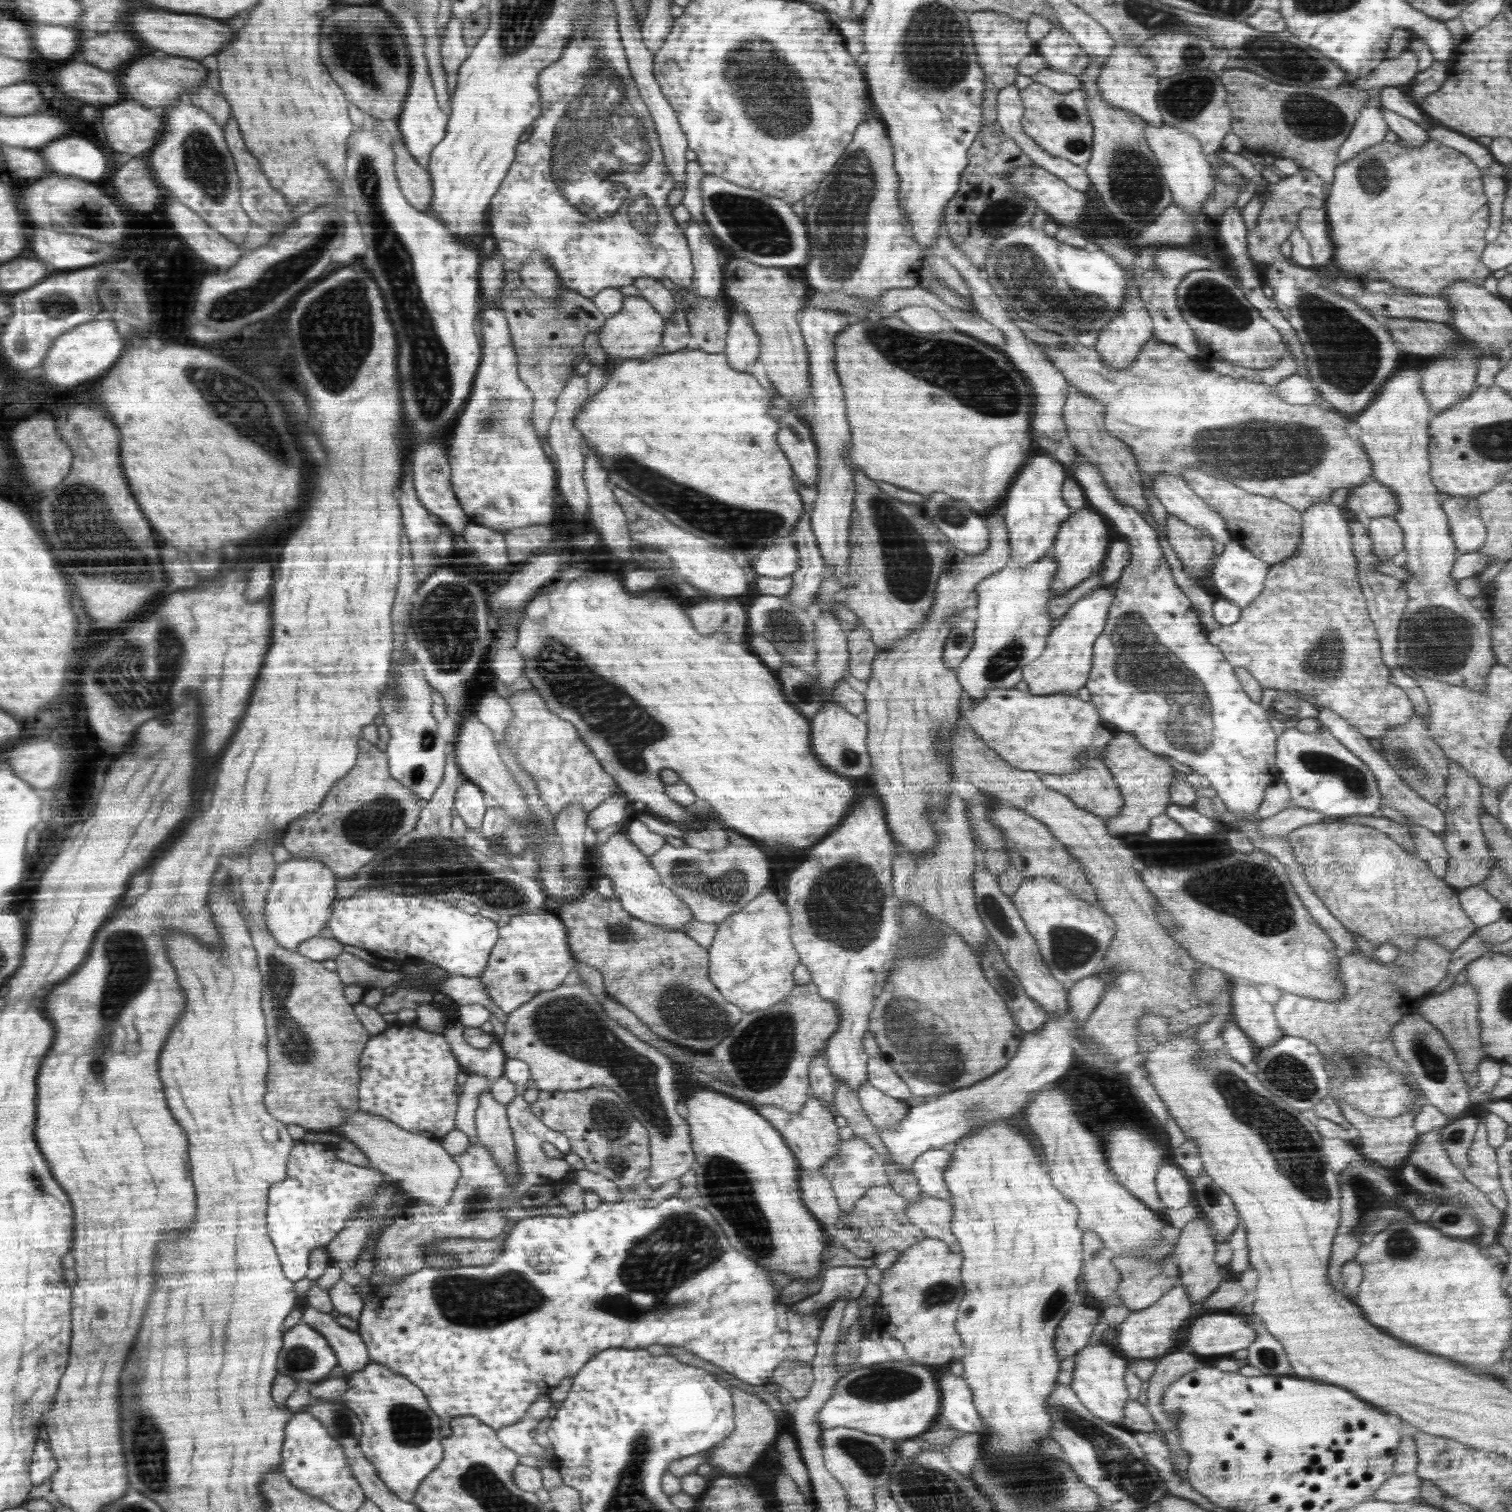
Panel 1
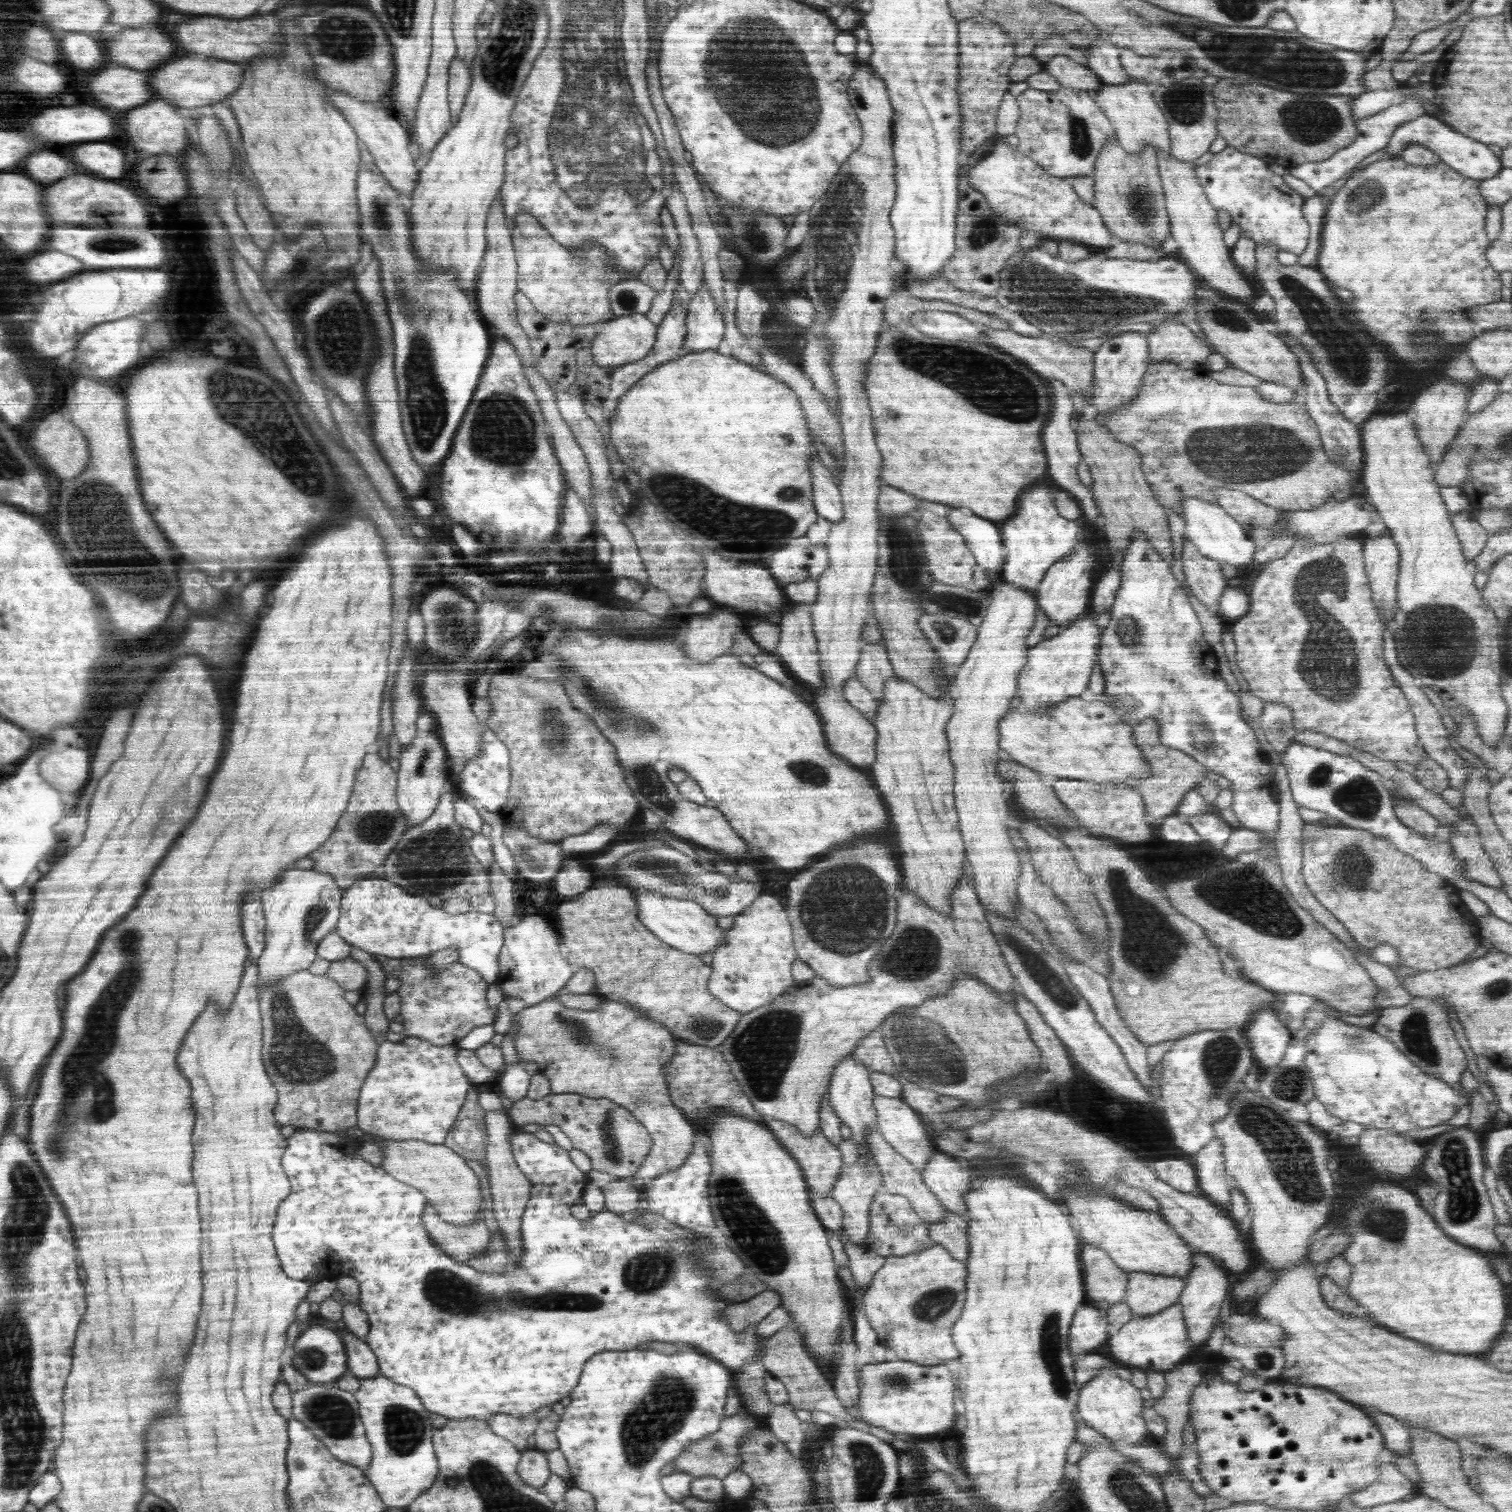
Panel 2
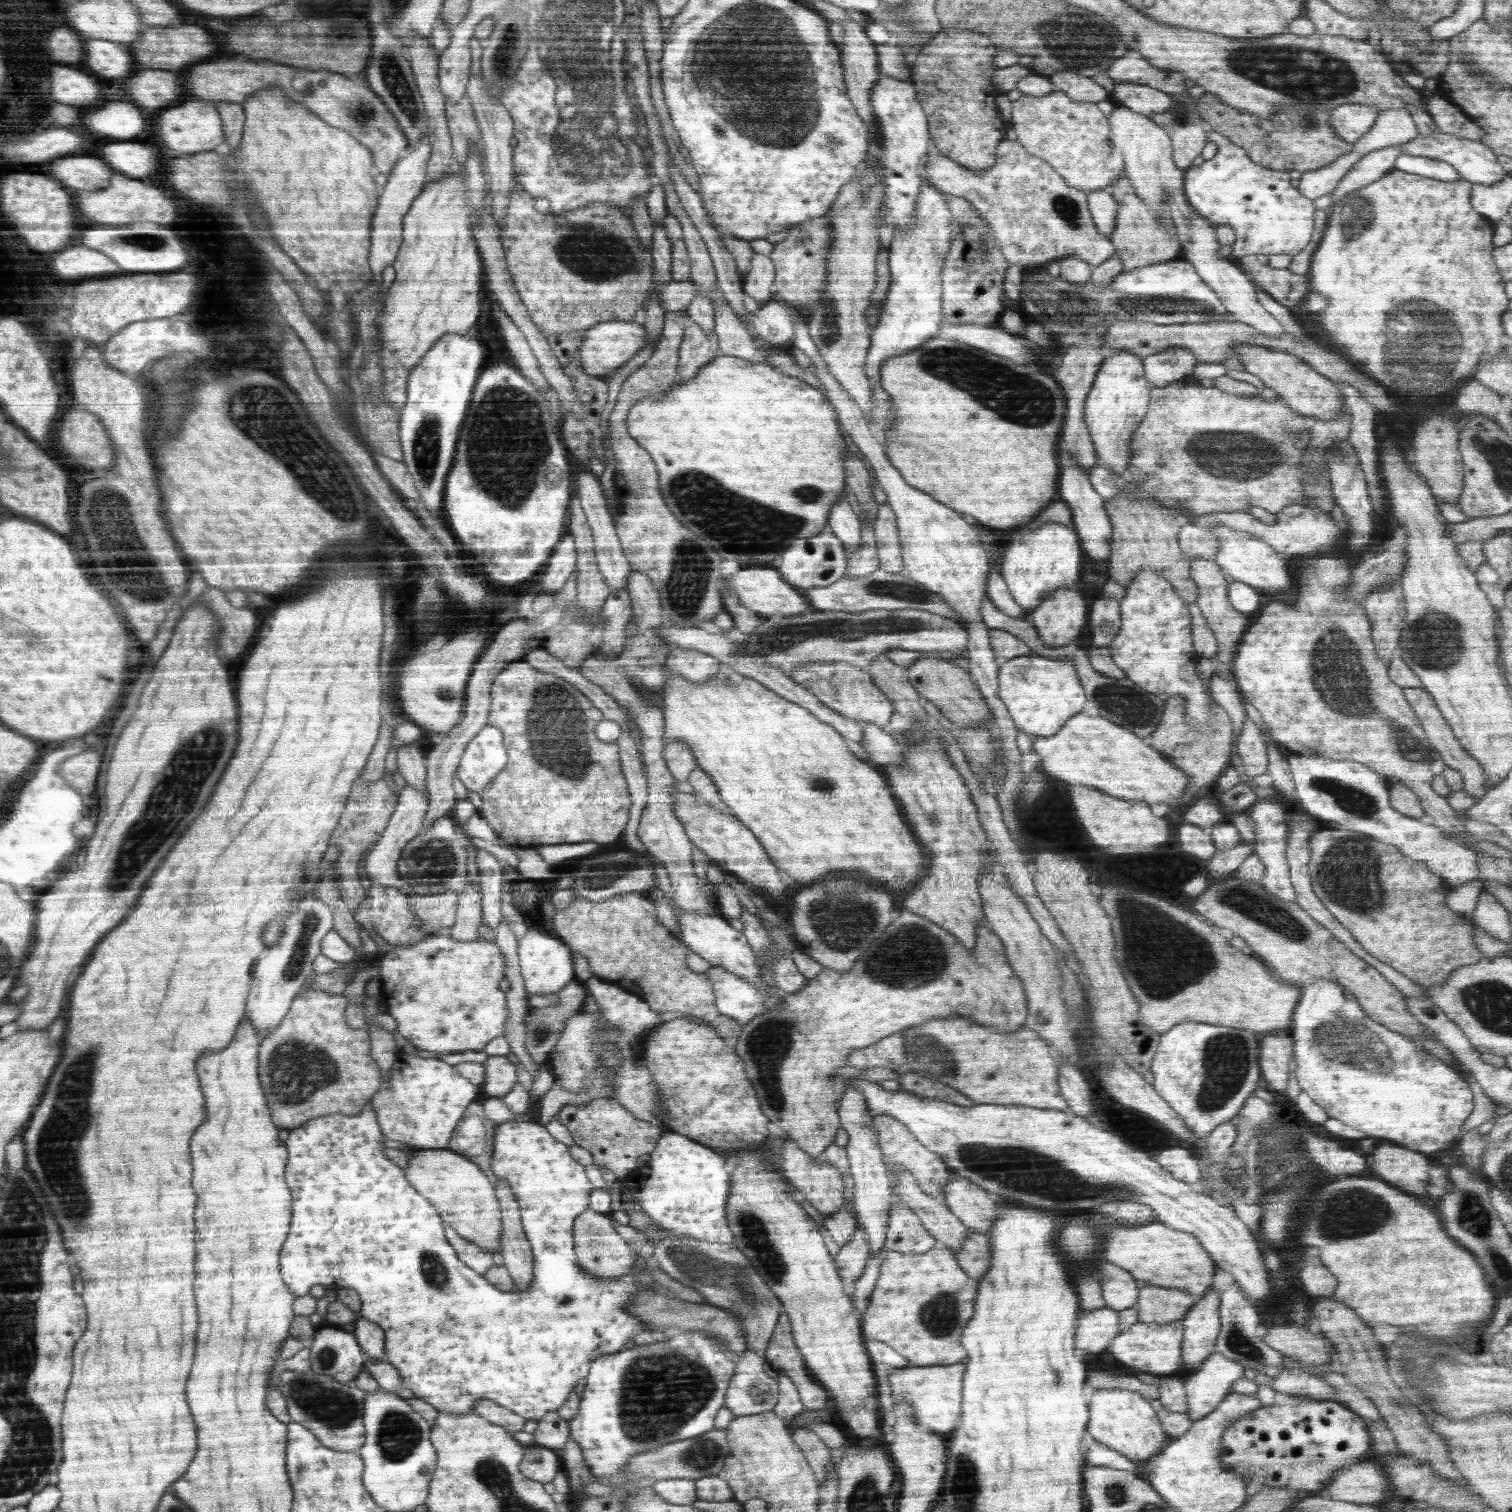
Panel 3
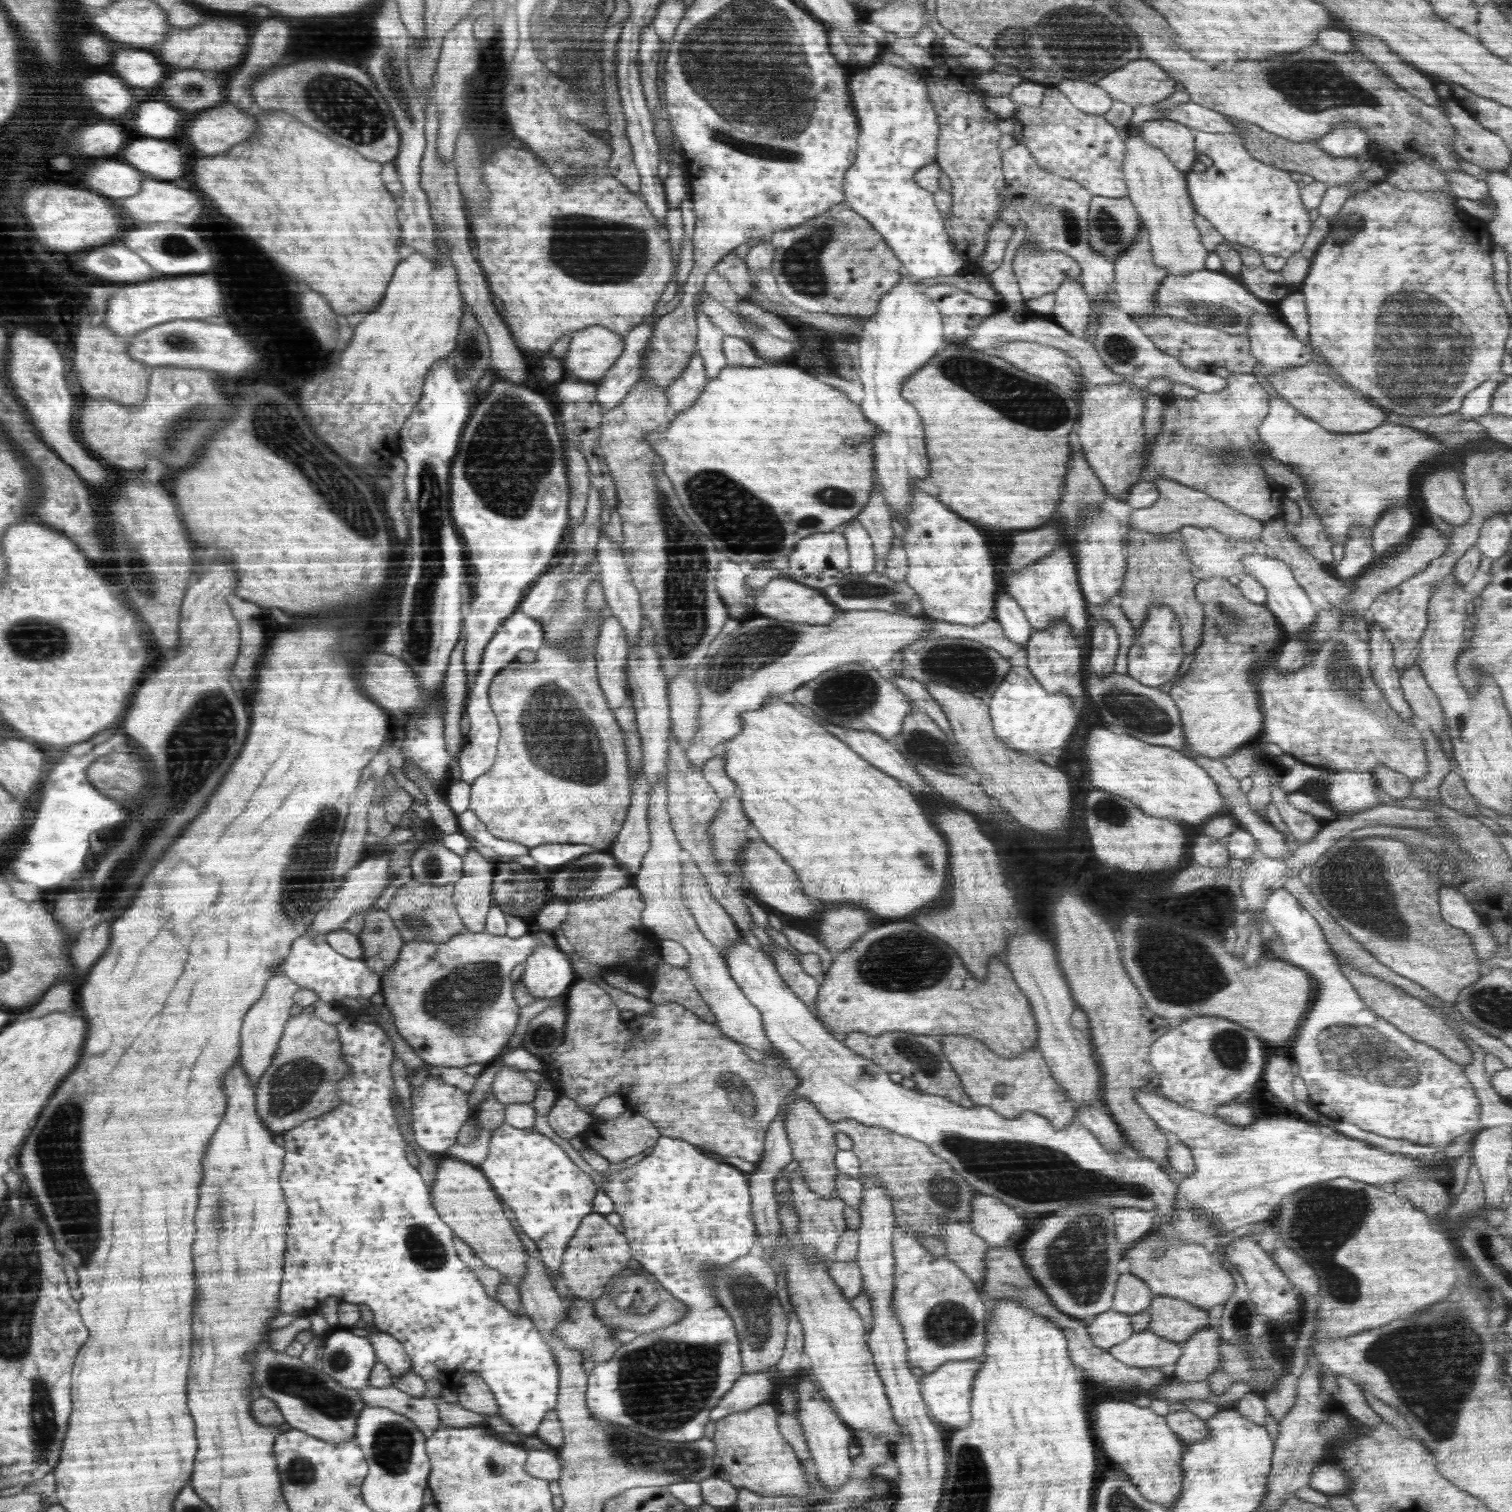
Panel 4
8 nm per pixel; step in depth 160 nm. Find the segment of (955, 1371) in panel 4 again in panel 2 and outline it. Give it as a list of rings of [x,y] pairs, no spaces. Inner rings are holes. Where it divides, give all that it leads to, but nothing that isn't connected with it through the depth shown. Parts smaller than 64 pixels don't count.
[[[904,1360],[869,1363],[859,1371],[858,1388],[856,1410],[847,1410],[856,1420],[895,1434],[942,1436],[954,1426],[954,1382],[945,1363],[934,1366]]]

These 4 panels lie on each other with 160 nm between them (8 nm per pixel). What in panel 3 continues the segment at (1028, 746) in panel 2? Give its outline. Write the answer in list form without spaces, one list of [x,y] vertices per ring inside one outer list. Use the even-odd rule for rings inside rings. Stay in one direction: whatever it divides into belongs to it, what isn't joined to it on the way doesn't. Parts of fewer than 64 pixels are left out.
[[[1084,710],[1070,717],[1061,729],[1060,733],[1050,738],[1032,736],[1031,742],[1032,750],[1040,759],[1039,768],[1054,780],[1094,787],[1127,801],[1147,802],[1150,805],[1169,804],[1171,800],[1176,800],[1171,807],[1187,807],[1182,802],[1182,795],[1189,784],[1189,776],[1140,736],[1103,716]]]

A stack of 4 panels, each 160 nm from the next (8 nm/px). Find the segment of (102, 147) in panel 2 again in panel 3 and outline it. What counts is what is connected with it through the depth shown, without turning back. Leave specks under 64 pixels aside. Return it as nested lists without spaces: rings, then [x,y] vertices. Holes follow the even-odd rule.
[[[116,142],[106,146],[100,156],[120,174],[144,178],[160,166],[159,150],[152,142]]]

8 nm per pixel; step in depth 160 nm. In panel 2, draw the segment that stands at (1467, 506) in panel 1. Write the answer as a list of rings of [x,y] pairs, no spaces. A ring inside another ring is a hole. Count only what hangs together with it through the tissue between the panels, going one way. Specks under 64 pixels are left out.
[[[1465,512],[1452,515],[1451,524],[1463,548],[1463,555],[1470,561],[1475,559],[1487,543],[1487,532]]]

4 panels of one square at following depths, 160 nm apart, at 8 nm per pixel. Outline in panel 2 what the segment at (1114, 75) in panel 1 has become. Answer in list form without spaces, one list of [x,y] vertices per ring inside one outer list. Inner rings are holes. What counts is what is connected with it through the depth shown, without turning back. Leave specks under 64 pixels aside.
[[[1130,76],[1127,83],[1122,83],[1121,85],[1103,83],[1096,91],[1094,100],[1115,128],[1114,132],[1119,145],[1127,153],[1137,153],[1146,145],[1152,145],[1156,152],[1165,152],[1167,156],[1171,154],[1169,126],[1164,116],[1162,116],[1160,108],[1156,106],[1153,91],[1154,87],[1149,82],[1142,82]]]

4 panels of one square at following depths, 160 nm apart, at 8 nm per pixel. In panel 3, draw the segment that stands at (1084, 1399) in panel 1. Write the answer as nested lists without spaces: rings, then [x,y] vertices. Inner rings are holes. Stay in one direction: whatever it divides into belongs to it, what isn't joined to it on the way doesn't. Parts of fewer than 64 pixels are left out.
[[[1100,1389],[1089,1399],[1087,1436],[1110,1450],[1128,1457],[1141,1467],[1150,1457],[1170,1444],[1170,1436],[1164,1433],[1157,1412],[1140,1393],[1122,1389]]]

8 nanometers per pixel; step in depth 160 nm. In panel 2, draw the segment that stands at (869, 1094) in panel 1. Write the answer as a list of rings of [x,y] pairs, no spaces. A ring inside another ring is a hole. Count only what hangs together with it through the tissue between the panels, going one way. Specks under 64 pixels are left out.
[[[876,1097],[874,1105],[877,1111],[876,1128],[884,1135],[886,1142],[894,1147],[901,1155],[913,1163],[920,1172],[934,1154],[934,1145],[928,1140],[921,1114],[908,1106],[902,1098]]]

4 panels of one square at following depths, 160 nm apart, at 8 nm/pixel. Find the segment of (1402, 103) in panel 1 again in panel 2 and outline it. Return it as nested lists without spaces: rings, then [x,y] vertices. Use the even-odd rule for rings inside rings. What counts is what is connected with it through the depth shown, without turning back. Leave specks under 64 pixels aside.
[[[1424,114],[1420,118],[1405,122],[1396,129],[1389,140],[1388,153],[1384,158],[1398,157],[1403,148],[1410,143],[1418,143],[1422,146],[1426,145],[1432,152],[1435,152],[1442,161],[1451,166],[1464,176],[1484,180],[1496,176],[1502,169],[1501,157],[1494,154],[1488,149],[1488,145],[1482,144],[1476,140],[1468,138],[1465,134],[1458,132],[1456,129],[1435,116]]]

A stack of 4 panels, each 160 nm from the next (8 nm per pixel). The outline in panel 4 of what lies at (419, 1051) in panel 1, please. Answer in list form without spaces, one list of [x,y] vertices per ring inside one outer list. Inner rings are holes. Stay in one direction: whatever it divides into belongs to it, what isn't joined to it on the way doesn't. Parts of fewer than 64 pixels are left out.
[[[428,1076],[419,1087],[410,1089],[410,1116],[412,1116],[412,1130],[414,1140],[422,1149],[428,1152],[445,1152],[456,1142],[460,1126],[468,1120],[470,1114],[469,1094],[457,1086],[446,1083],[438,1076]]]

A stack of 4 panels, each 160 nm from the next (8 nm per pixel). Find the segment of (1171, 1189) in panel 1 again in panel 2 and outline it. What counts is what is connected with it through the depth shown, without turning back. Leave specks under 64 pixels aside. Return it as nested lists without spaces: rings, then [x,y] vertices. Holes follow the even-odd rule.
[[[1162,1158],[1150,1161],[1160,1180],[1182,1192],[1197,1192],[1197,1176],[1192,1161],[1184,1158]]]

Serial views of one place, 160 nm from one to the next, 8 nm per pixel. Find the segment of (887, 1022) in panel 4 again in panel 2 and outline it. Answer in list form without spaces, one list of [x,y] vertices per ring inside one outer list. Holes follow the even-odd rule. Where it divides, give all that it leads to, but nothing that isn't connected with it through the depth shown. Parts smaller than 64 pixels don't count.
[[[968,865],[966,876],[961,878],[960,884],[953,890],[952,913],[948,915],[934,910],[917,894],[904,889],[901,898],[898,898],[898,930],[894,930],[894,938],[891,937],[890,942],[887,941],[877,957],[869,963],[868,982],[852,986],[832,986],[826,979],[815,977],[778,996],[771,1004],[746,1013],[730,1034],[732,1038],[727,1038],[723,1043],[726,1046],[718,1047],[726,1061],[731,1064],[738,1083],[753,1101],[753,1106],[764,1117],[789,1122],[807,1137],[816,1133],[820,1124],[820,1103],[822,1097],[828,1096],[837,1066],[846,1057],[854,1054],[860,1042],[874,1029],[880,1028],[890,1016],[900,1010],[917,1009],[930,998],[950,994],[953,984],[962,976],[976,978],[998,989],[1010,1003],[1014,1002],[1018,994],[1022,995],[1021,988],[1016,984],[1002,957],[984,906],[977,897]]]

